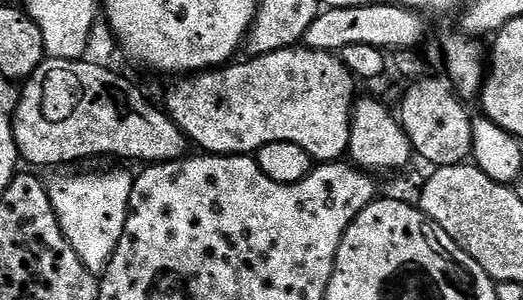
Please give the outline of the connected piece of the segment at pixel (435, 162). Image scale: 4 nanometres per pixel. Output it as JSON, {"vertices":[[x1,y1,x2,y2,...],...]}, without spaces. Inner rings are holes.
{"vertices":[[414,81,401,98,399,121,410,140,412,153,430,162,433,168,468,163,473,153,473,118,465,111,466,103,456,93,451,94,443,83,429,81]]}

